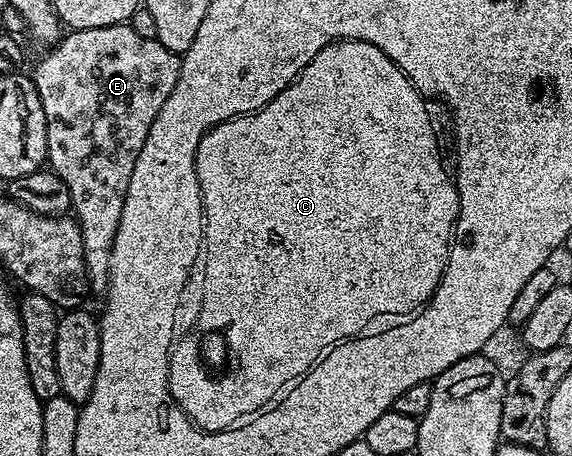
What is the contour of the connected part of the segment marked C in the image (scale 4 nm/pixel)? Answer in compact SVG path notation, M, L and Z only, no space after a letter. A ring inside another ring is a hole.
M336 40L330 42L325 48L321 48L321 52L317 52L317 56L313 56L313 60L309 60L309 64L299 73L299 77L288 84L277 96L273 96L273 100L269 100L260 110L253 114L241 114L217 124L213 129L207 131L206 136L201 140L201 144L197 144L195 171L197 172L201 204L203 205L203 245L201 247L203 303L199 306L199 315L195 318L195 327L184 338L182 335L174 343L171 351L171 370L167 373L167 379L173 400L181 407L187 419L198 426L200 430L209 434L216 434L222 430L234 430L236 426L242 426L252 416L274 406L281 400L285 400L285 396L289 396L292 385L298 382L304 374L310 372L312 366L323 357L326 351L330 350L332 346L338 346L340 342L347 341L348 338L360 337L370 327L367 325L374 318L383 318L386 314L392 314L393 317L399 318L398 320L403 320L427 305L441 280L443 269L447 263L447 253L451 250L455 217L459 214L459 191L456 190L454 181L449 177L449 170L447 174L446 168L443 167L443 158L439 155L439 142L435 139L434 128L431 127L431 114L423 102L426 102L424 95L420 94L418 88L407 79L403 69L397 64L393 64L389 60L389 56L385 56L385 52L381 52L381 48L377 48L368 42ZM347 254L359 262L367 262L369 269L379 270L379 278L347 278Z

